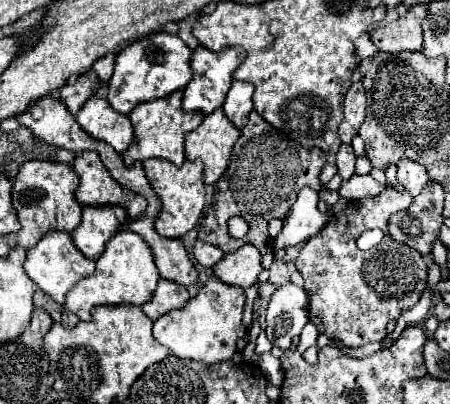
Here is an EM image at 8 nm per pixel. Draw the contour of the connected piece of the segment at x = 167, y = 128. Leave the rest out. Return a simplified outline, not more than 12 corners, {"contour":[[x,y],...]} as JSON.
{"contour":[[182,90],[138,104],[128,114],[134,140],[122,154],[178,166],[184,136],[204,114],[182,108]]}

